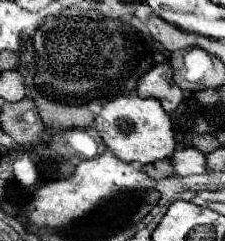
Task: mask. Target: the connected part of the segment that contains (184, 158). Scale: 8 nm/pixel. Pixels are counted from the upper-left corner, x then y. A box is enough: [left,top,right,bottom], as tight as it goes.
[174,147,206,175]

